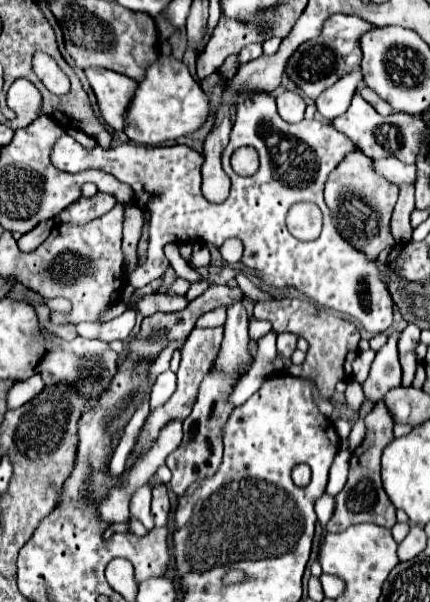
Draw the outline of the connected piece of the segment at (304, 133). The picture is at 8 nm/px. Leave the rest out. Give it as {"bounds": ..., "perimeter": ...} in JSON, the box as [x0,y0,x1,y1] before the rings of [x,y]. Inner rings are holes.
{"bounds":[50,92,392,334],"perimeter":[[[244,92],[241,98],[238,98],[236,104],[236,119],[232,126],[232,134],[230,134],[230,144],[228,144],[228,148],[224,150],[224,154],[221,157],[221,163],[223,170],[228,174],[231,180],[231,188],[230,194],[222,204],[212,204],[212,202],[208,202],[204,196],[202,196],[201,192],[201,167],[204,162],[204,155],[202,153],[196,152],[196,150],[192,150],[192,148],[188,148],[188,146],[180,146],[180,144],[176,144],[176,146],[134,146],[134,144],[120,144],[120,146],[116,146],[116,148],[110,148],[110,150],[104,150],[102,146],[96,146],[96,148],[84,148],[80,142],[76,142],[70,134],[62,134],[58,140],[56,140],[56,144],[52,146],[52,154],[50,154],[50,158],[52,158],[52,164],[58,168],[58,170],[62,170],[62,172],[70,172],[70,174],[76,174],[76,172],[84,172],[84,170],[102,170],[102,172],[106,172],[106,174],[112,174],[114,178],[118,178],[120,182],[126,182],[126,184],[130,184],[132,186],[132,190],[134,190],[134,202],[142,208],[142,210],[146,210],[146,212],[150,212],[150,220],[148,220],[148,224],[150,224],[150,246],[148,246],[148,258],[146,258],[146,262],[132,274],[132,286],[144,286],[144,284],[148,284],[148,282],[152,282],[152,280],[156,280],[156,278],[160,278],[164,272],[166,272],[166,268],[168,268],[168,260],[166,260],[166,256],[164,256],[163,248],[168,243],[176,243],[176,240],[180,242],[180,244],[184,244],[184,242],[200,242],[200,240],[204,240],[206,244],[212,244],[212,246],[222,246],[222,242],[226,240],[226,238],[240,238],[242,242],[244,242],[244,256],[242,256],[242,262],[248,266],[248,268],[252,268],[252,270],[256,270],[258,272],[258,276],[266,282],[266,284],[272,284],[272,286],[278,286],[278,288],[282,288],[282,286],[294,286],[296,290],[300,290],[302,294],[306,294],[310,300],[314,300],[316,304],[320,304],[320,306],[324,306],[324,308],[332,308],[332,310],[338,310],[338,312],[346,312],[346,314],[350,314],[350,316],[354,316],[368,332],[372,332],[372,334],[378,334],[378,332],[384,332],[384,330],[388,330],[390,326],[392,326],[392,298],[390,298],[390,294],[388,294],[388,290],[386,290],[386,284],[382,282],[382,278],[380,278],[380,272],[378,272],[378,262],[376,260],[368,260],[362,252],[358,252],[358,250],[354,250],[344,238],[340,238],[338,236],[338,230],[334,230],[334,222],[332,222],[332,218],[330,218],[330,210],[328,210],[328,206],[324,204],[324,196],[322,196],[322,192],[324,192],[324,182],[326,182],[326,178],[328,178],[328,174],[340,164],[340,160],[350,152],[350,150],[354,150],[356,146],[342,134],[342,132],[338,132],[332,124],[322,124],[322,122],[318,122],[318,120],[304,120],[304,122],[298,122],[298,124],[290,124],[290,122],[284,122],[280,116],[278,116],[278,110],[276,110],[276,98],[272,96],[272,94],[268,94],[268,92]],[[241,146],[254,146],[256,150],[258,150],[258,154],[260,154],[260,170],[254,174],[254,176],[250,176],[250,178],[242,178],[242,176],[238,176],[236,172],[233,171],[232,166],[230,164],[230,158],[233,152],[241,147]],[[302,200],[306,200],[306,202],[314,202],[320,210],[322,210],[322,214],[324,214],[324,228],[322,228],[322,234],[314,240],[314,242],[302,242],[302,240],[298,240],[298,238],[294,238],[290,232],[288,232],[288,228],[286,228],[286,212],[290,210],[290,206],[294,204],[294,202],[302,202]]]}

